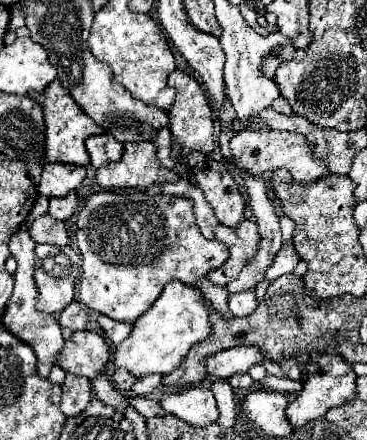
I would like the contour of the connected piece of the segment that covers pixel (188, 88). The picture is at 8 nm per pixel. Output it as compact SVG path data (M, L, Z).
M173 70L169 76L169 86L173 86L177 90L175 102L169 110L169 118L171 118L171 134L173 134L173 140L181 144L181 154L187 156L193 150L209 154L215 146L213 116L211 116L211 106L209 106L209 100L205 96L201 84L193 76L189 76L187 72Z

